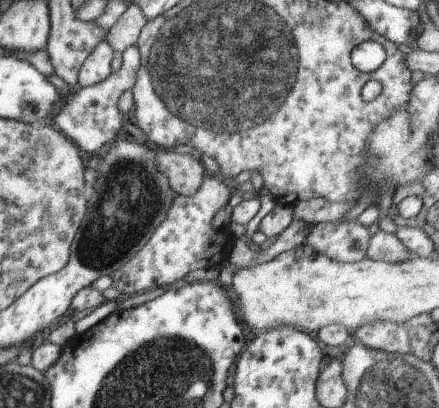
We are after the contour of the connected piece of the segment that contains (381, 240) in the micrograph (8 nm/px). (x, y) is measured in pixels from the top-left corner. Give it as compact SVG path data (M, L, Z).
M379 231L370 239L366 258L373 261L403 263L410 260L411 252L395 234Z

